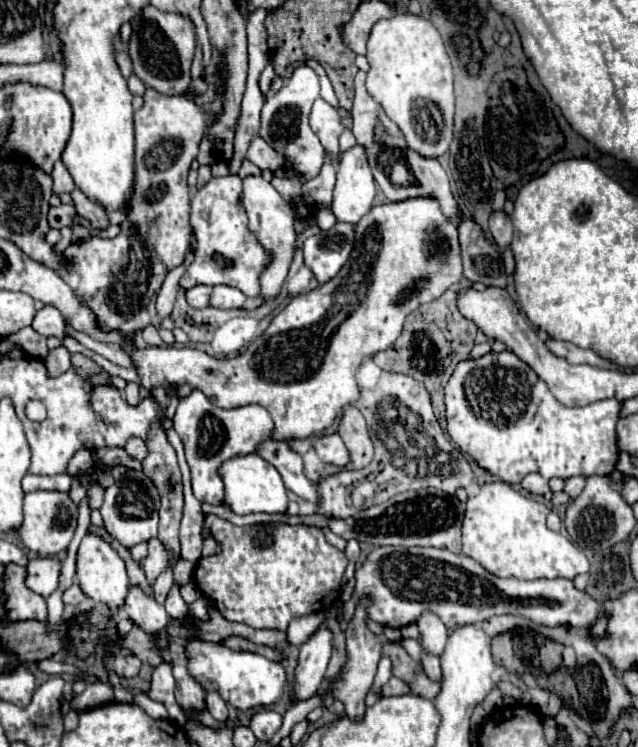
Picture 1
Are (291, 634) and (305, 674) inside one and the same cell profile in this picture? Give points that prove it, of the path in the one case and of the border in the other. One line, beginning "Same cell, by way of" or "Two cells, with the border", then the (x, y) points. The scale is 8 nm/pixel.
Two cells, with the border (299, 647), (300, 645), (302, 645), (302, 643), (305, 643), (310, 638), (310, 635), (312, 635), (312, 633), (316, 631), (318, 625), (328, 622)

